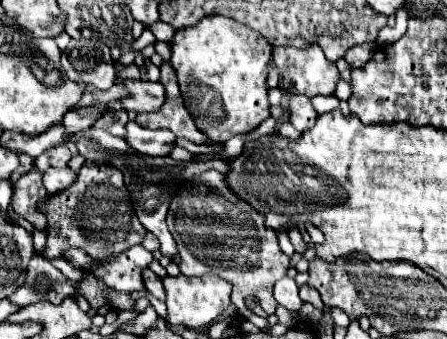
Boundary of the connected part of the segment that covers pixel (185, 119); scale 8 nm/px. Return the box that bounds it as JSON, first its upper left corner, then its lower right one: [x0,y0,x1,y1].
[135,62,209,144]

